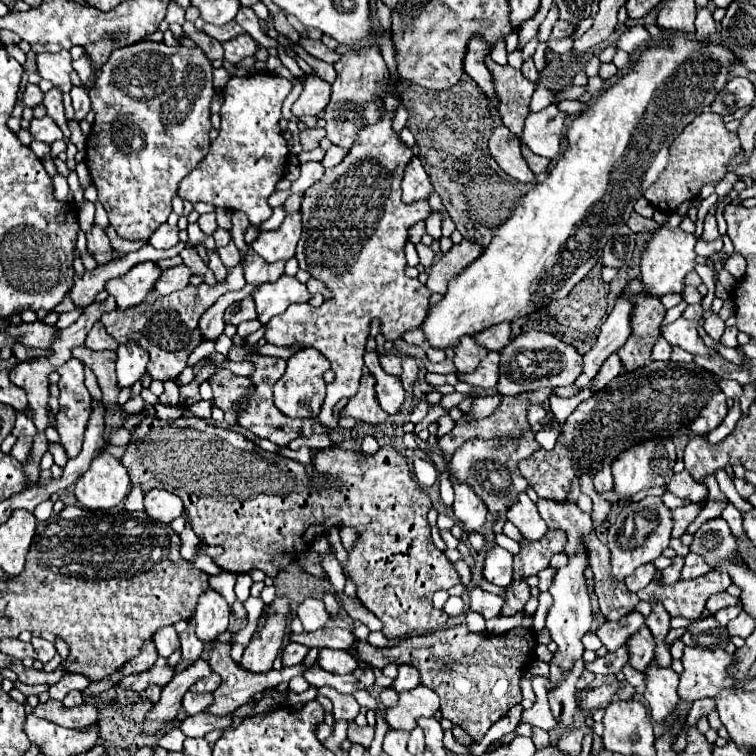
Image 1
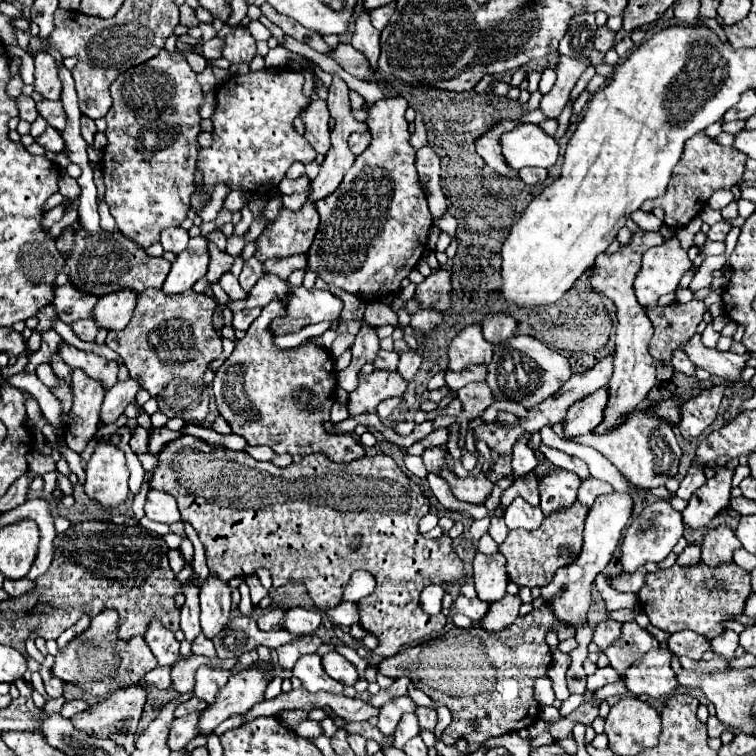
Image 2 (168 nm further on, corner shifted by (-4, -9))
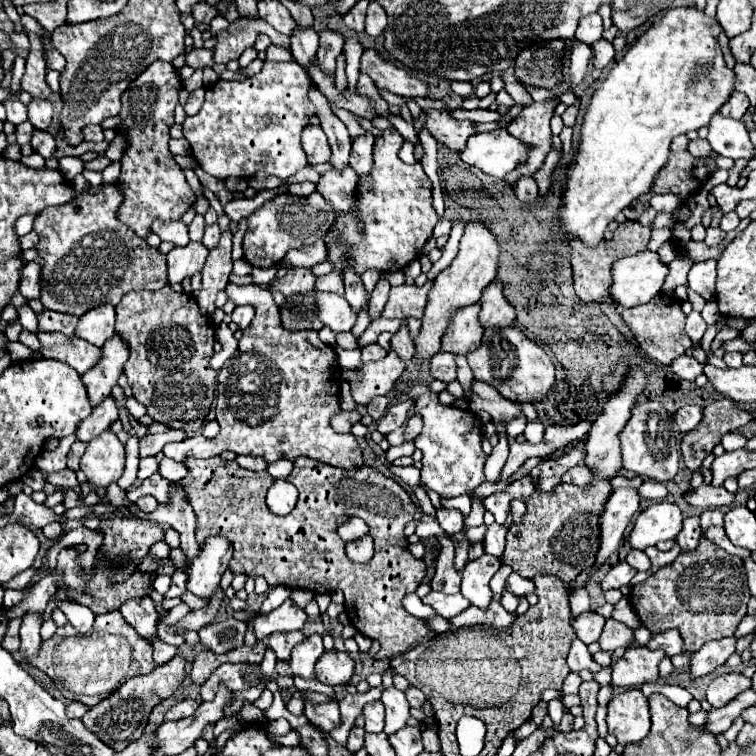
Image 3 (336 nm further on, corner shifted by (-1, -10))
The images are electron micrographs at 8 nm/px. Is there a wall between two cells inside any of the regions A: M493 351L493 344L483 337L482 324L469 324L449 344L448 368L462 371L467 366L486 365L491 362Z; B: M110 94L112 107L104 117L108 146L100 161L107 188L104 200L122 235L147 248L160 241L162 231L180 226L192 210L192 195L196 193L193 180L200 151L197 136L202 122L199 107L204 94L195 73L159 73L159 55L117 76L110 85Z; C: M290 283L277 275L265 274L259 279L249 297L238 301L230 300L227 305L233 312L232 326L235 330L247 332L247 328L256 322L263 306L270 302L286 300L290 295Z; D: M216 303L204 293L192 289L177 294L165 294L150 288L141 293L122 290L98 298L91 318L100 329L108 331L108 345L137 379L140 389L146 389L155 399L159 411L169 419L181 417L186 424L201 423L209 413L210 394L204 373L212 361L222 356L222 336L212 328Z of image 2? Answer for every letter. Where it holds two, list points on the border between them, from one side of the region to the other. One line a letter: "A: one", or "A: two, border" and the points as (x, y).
A: one
B: one
C: two, border (261, 308), (259, 306), (252, 306), (233, 312)
D: two, border (138, 294), (130, 321), (122, 329), (108, 332)

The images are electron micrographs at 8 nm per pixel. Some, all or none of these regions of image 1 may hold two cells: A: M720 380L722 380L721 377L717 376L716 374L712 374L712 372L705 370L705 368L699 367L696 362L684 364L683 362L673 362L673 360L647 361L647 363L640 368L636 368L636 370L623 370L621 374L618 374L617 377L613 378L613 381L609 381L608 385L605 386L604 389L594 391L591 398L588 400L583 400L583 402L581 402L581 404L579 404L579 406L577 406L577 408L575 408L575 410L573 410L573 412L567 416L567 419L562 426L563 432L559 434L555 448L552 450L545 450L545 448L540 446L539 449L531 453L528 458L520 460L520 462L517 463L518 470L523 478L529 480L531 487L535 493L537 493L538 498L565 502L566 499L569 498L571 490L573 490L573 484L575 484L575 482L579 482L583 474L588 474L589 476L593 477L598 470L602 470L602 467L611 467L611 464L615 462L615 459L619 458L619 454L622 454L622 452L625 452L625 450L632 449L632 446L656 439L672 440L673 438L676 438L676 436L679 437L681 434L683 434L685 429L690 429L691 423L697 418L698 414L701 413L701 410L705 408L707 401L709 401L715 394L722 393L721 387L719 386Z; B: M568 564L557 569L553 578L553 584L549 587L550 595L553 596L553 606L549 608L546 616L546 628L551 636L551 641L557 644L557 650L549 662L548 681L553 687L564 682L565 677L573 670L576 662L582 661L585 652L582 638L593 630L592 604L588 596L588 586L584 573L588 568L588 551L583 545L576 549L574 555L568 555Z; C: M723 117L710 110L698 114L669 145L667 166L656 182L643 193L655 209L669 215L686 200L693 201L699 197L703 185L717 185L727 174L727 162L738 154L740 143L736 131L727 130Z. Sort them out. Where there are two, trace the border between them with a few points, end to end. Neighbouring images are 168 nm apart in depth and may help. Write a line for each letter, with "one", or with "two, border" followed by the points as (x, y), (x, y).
A: one
B: one
C: one

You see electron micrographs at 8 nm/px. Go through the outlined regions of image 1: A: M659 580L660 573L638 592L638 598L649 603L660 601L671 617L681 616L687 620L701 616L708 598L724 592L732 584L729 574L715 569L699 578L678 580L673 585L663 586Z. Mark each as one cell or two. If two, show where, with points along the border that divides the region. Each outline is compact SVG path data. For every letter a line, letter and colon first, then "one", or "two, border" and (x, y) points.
A: one

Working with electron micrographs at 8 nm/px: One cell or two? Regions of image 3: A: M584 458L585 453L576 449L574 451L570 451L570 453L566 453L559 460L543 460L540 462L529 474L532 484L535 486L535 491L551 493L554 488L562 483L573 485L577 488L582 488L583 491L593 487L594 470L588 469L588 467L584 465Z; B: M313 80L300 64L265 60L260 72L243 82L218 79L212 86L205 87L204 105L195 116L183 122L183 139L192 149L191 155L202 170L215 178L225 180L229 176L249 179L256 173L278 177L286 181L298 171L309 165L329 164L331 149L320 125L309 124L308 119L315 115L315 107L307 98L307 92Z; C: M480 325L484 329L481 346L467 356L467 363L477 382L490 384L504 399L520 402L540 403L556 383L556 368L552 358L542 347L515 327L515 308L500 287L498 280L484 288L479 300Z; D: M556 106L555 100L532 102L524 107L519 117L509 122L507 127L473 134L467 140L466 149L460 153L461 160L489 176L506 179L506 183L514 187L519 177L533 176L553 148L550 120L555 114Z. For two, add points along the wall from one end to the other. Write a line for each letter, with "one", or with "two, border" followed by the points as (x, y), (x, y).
A: two, border (583, 464), (572, 467), (562, 477), (563, 482)
B: two, border (308, 124), (303, 128), (300, 135), (301, 146), (308, 163)
C: two, border (513, 326), (504, 327), (501, 330), (492, 327), (484, 329)
D: two, border (505, 128), (509, 133), (530, 143), (533, 148), (529, 152), (527, 160), (504, 178)

